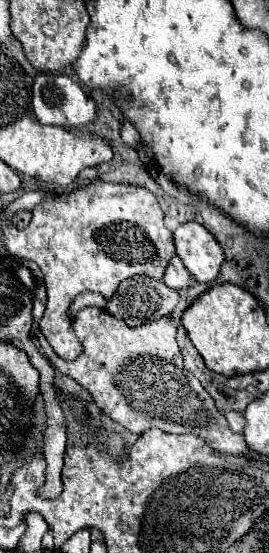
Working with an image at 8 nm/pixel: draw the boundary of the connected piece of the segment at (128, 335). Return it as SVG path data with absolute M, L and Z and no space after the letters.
M91 306L75 314L73 332L83 344L79 358L63 360L39 334L38 340L45 356L57 370L85 386L97 406L127 430L133 434L143 434L147 428L159 428L169 434L193 432L217 452L251 456L243 436L229 430L225 416L215 408L209 392L183 366L183 354L175 338L175 324L159 320L129 328L125 320L111 316L103 308Z

